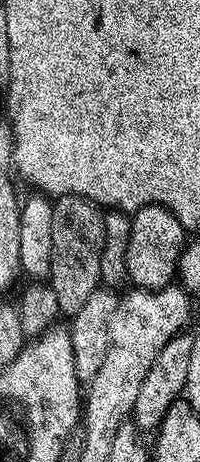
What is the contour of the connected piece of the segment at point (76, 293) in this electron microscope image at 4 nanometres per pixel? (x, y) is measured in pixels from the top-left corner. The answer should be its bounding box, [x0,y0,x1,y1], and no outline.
[49,195,104,317]

